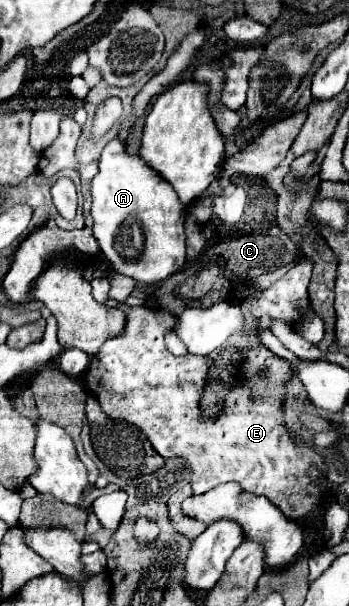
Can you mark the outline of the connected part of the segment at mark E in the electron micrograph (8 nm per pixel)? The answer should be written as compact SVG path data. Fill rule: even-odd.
M131 305L127 309L127 323L123 333L119 337L109 339L101 347L101 351L91 357L91 363L87 365L87 373L85 373L85 383L87 383L87 391L93 397L97 397L105 415L111 419L125 419L137 425L163 459L175 459L175 457L185 459L191 469L193 495L207 493L219 483L237 481L243 487L243 491L267 497L291 521L301 521L313 513L321 513L323 505L329 503L327 491L321 489L321 479L325 475L325 459L319 451L309 449L309 445L305 445L299 437L293 437L287 431L281 415L285 393L287 393L285 387L293 377L291 365L279 355L275 355L273 351L269 351L263 343L253 341L249 347L235 345L235 351L239 353L237 359L239 367L235 373L235 377L239 379L239 387L227 393L223 401L223 411L217 419L203 421L201 397L215 359L209 355L205 357L205 355L189 355L189 353L177 357L171 351L167 351L163 337L169 329L173 329L173 323L177 323L177 317L165 309ZM255 377L261 377L261 383L251 383ZM313 467L319 469L321 473L319 477L311 477Z

